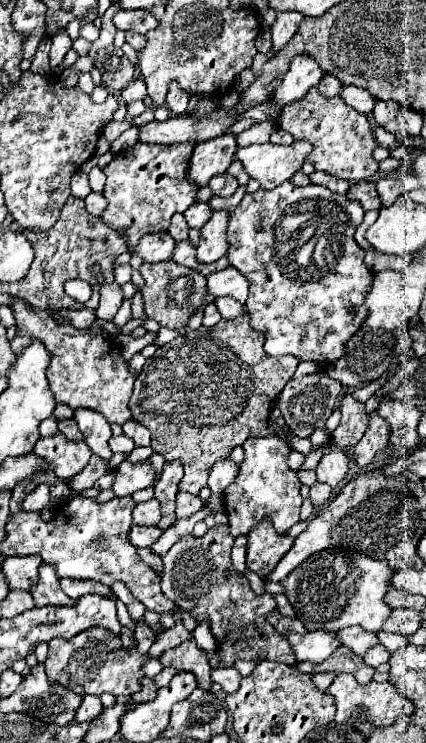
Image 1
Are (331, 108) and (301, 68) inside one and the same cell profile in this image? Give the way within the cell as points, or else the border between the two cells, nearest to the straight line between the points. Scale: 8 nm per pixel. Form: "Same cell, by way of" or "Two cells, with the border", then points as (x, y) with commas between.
Two cells, with the border (283, 108), (289, 106), (290, 103), (301, 102), (313, 88), (317, 88)

